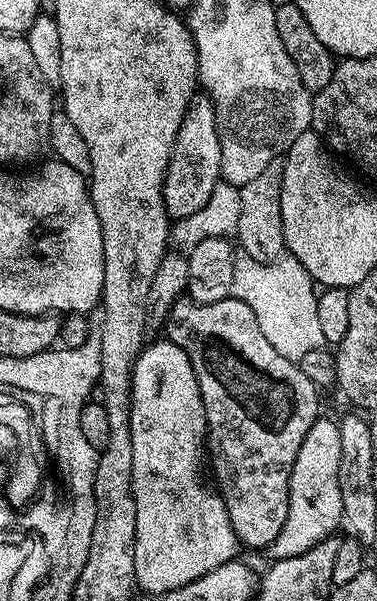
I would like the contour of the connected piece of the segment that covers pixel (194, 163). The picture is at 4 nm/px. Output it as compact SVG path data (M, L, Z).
M204 93L194 94L189 103L179 133L173 142L173 152L165 169L164 187L165 211L174 220L189 217L196 210L207 205L215 185L220 182L221 150L219 133L215 129L215 109L213 102Z

